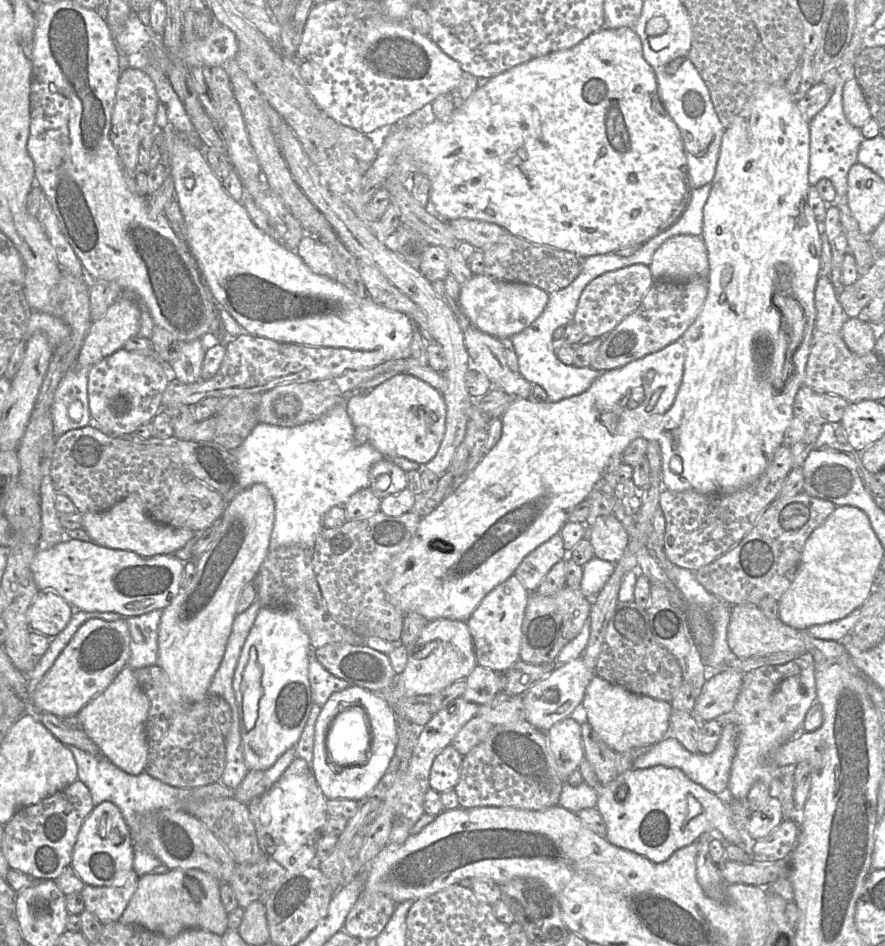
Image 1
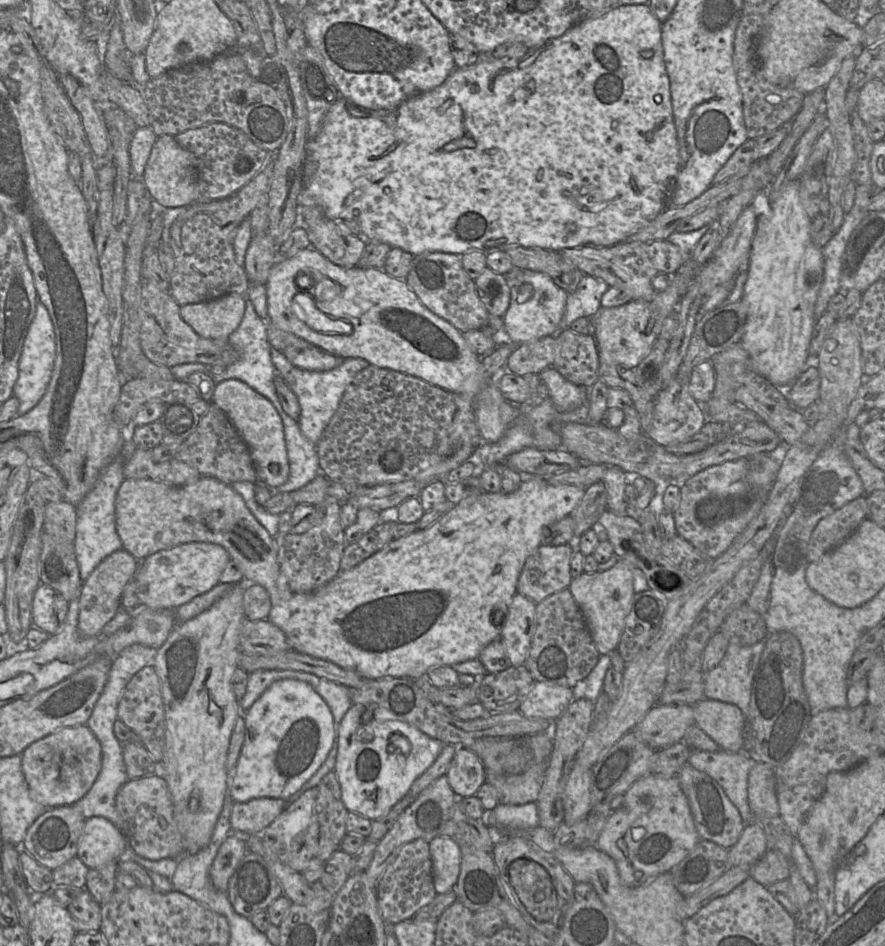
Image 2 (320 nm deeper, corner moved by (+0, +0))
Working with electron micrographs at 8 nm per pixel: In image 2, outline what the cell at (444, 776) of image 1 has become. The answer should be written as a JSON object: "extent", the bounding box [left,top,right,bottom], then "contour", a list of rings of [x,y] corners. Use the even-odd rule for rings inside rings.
{"extent":[447,747,486,797],"contour":[[[457,747],[447,770],[448,782],[458,797],[474,796],[486,782],[485,768],[479,757],[467,747]]]}

